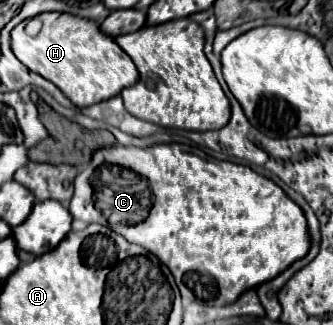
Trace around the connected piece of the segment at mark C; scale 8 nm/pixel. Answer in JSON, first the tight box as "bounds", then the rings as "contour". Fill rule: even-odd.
{"bounds":[70,144,310,306],"contour":[[[112,144],[112,146],[102,146],[92,154],[92,160],[84,166],[82,172],[78,172],[76,180],[74,180],[74,196],[70,200],[70,214],[78,220],[84,220],[86,224],[104,224],[112,230],[116,230],[116,234],[124,236],[128,242],[138,244],[142,248],[146,248],[150,254],[154,254],[164,266],[168,266],[168,270],[172,272],[176,286],[182,294],[182,298],[198,302],[198,304],[206,304],[206,306],[226,306],[232,304],[244,290],[248,288],[256,288],[262,282],[268,282],[272,278],[276,278],[282,270],[286,270],[294,260],[306,256],[308,248],[310,248],[310,238],[308,238],[308,226],[306,226],[306,218],[302,208],[292,202],[284,190],[280,186],[276,186],[272,180],[264,178],[262,174],[254,172],[248,166],[238,166],[232,162],[222,162],[216,160],[208,154],[204,154],[202,150],[190,146],[190,152],[182,150],[180,144],[154,144],[148,148],[136,148],[136,146],[122,146],[122,144]]]}

